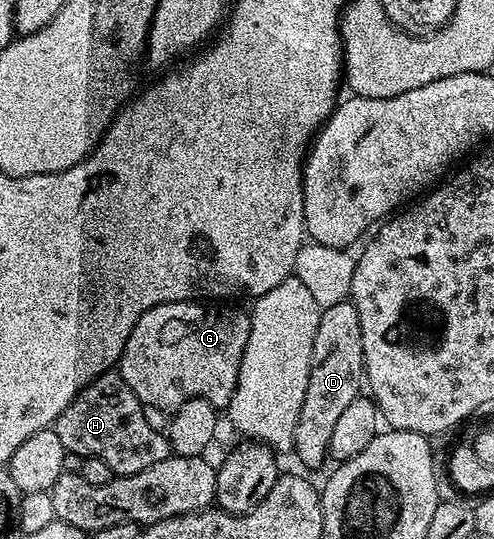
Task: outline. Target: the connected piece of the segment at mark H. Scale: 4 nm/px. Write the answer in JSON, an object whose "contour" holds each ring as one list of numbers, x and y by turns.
{"contour":[[113,369,103,372,82,387,71,405,59,413,51,430,57,434,59,441,63,441,66,451,86,459,107,461,114,476,134,475,171,454,168,438,147,425,140,400]]}

